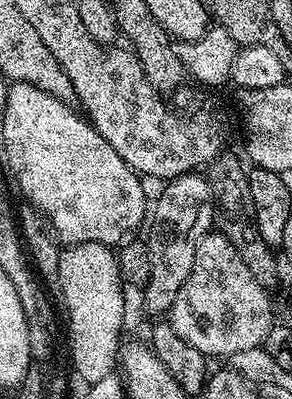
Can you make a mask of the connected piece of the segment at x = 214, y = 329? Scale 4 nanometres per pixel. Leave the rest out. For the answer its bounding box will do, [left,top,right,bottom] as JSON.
[170,229,274,357]

